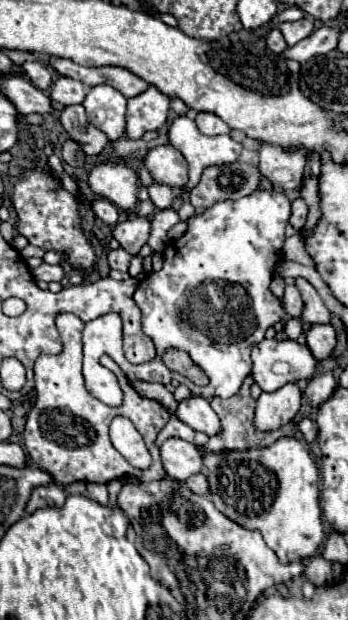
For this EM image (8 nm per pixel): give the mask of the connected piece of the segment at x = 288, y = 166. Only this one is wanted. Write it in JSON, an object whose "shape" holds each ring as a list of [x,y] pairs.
{"shape":[[[262,142],[258,150],[258,168],[266,178],[270,178],[276,190],[288,192],[302,186],[306,176],[306,154],[308,152],[302,150],[302,146],[286,150],[282,146]]]}

